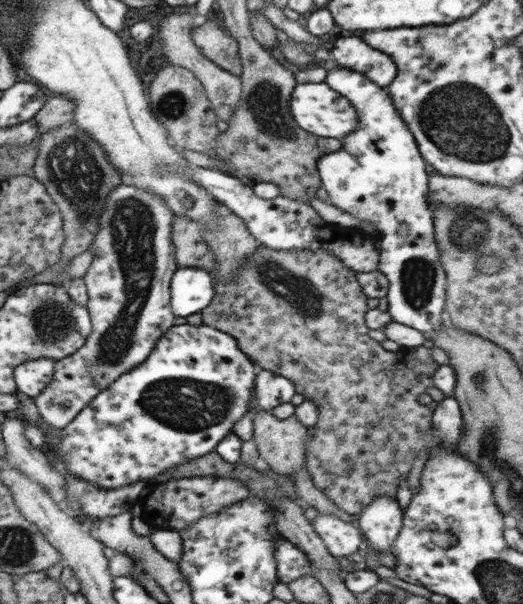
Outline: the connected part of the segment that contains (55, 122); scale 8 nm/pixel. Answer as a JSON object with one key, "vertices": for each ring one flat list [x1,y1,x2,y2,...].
{"vertices":[[49,96,44,106,33,117,41,133,56,129,74,119,74,103,63,96]]}

